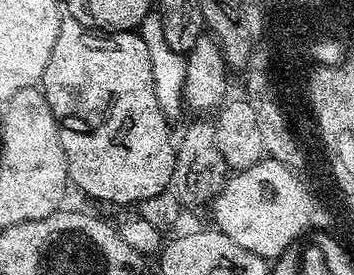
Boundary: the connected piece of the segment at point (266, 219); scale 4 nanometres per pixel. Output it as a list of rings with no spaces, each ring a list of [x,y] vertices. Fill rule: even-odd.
[[[262,158],[248,169],[236,171],[228,179],[210,204],[209,213],[215,219],[214,227],[233,238],[237,246],[245,246],[245,250],[264,258],[274,258],[296,243],[291,236],[293,208],[307,208],[303,186],[293,182],[289,172],[280,168],[277,161]]]

